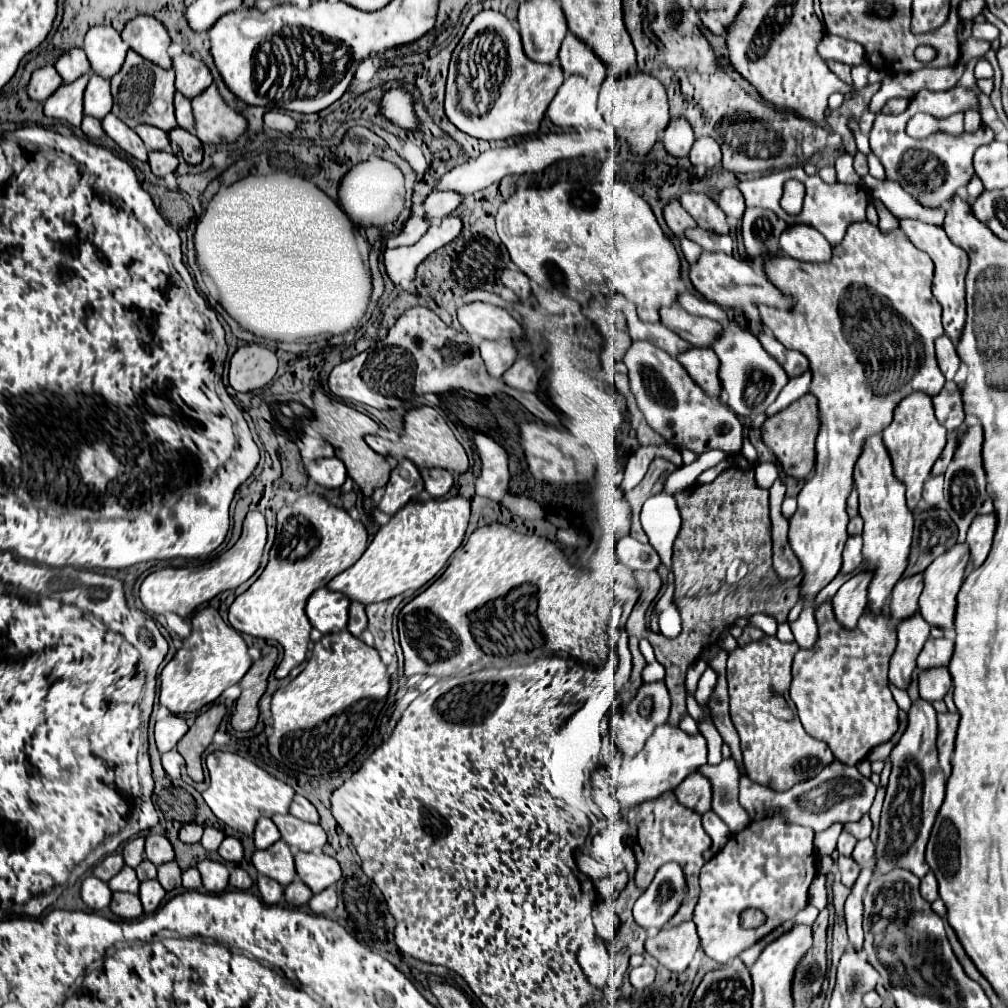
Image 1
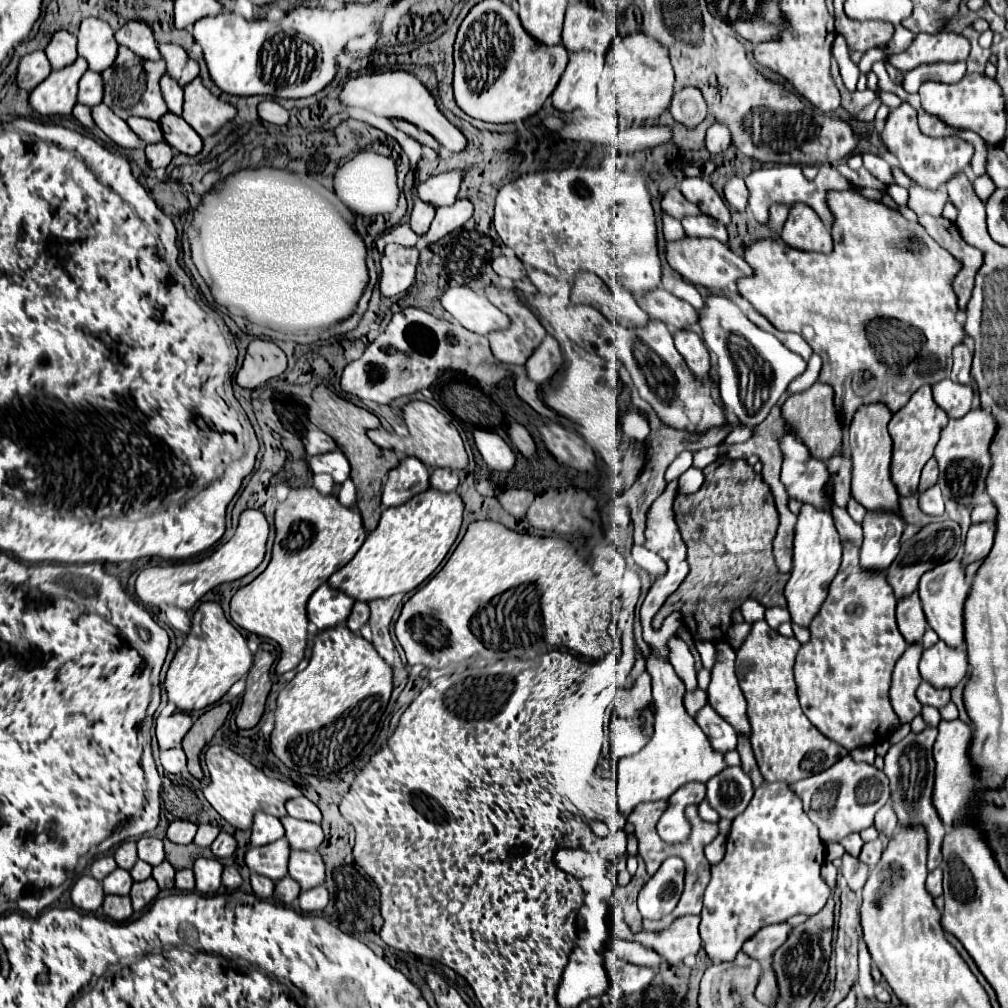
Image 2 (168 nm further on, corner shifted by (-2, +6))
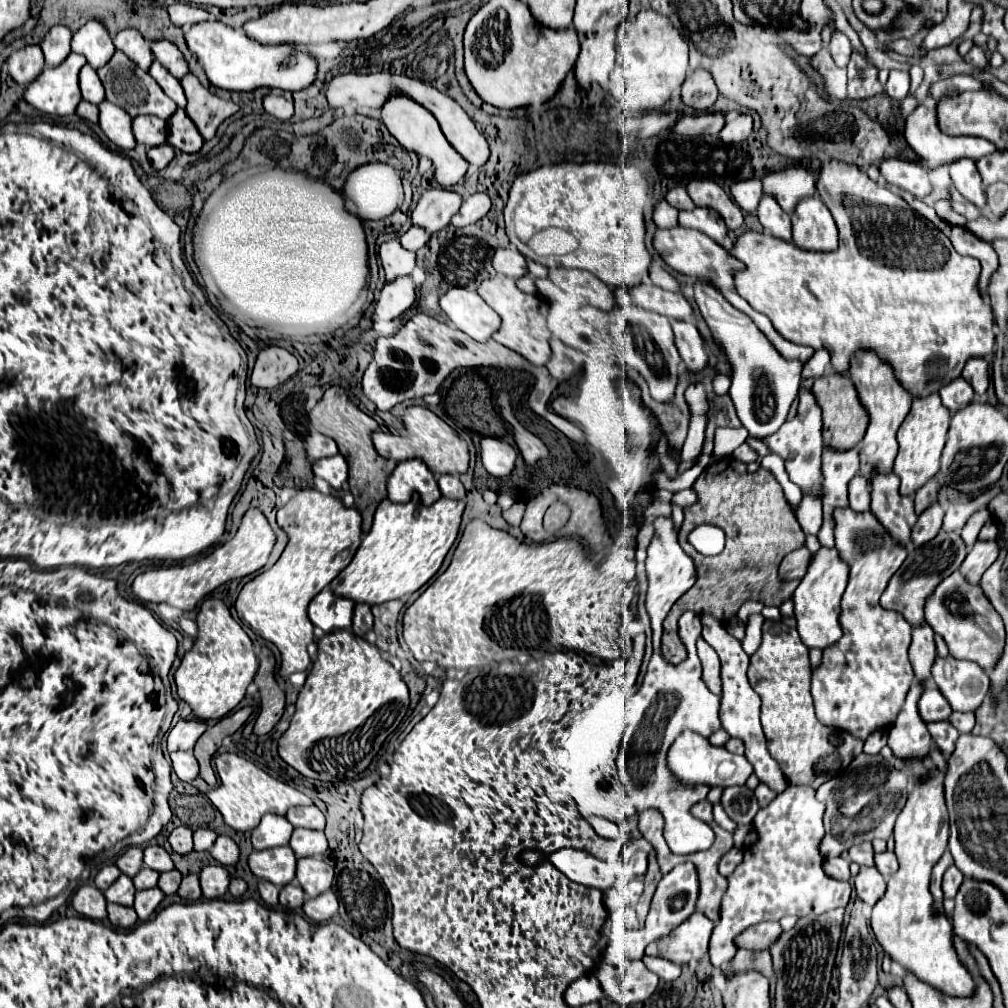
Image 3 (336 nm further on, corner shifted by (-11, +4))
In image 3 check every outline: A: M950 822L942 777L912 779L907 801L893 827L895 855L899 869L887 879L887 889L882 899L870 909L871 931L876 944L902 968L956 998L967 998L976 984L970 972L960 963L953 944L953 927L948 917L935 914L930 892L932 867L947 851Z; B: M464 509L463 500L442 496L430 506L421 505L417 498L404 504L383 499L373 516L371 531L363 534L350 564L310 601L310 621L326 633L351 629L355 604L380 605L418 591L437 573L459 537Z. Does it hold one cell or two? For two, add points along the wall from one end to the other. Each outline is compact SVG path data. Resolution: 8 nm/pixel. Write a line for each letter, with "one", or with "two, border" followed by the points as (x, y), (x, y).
A: one
B: two, border (327, 587), (336, 594), (349, 598), (354, 604)

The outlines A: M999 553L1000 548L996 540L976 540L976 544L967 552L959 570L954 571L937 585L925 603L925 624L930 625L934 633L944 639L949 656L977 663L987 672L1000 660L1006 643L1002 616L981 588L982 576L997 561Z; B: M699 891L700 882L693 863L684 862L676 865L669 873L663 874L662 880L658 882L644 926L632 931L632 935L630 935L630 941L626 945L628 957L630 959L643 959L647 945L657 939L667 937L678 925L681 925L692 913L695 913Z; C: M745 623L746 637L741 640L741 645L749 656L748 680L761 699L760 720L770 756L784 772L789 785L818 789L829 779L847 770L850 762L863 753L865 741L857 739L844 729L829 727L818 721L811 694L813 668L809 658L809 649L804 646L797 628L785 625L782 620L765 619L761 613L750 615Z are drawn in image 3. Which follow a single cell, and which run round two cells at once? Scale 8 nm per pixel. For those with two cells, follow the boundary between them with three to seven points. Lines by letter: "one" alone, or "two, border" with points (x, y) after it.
A: two, border (959, 570), (969, 582), (980, 586)
B: one
C: two, border (765, 619), (760, 628), (761, 640), (759, 646), (749, 656)

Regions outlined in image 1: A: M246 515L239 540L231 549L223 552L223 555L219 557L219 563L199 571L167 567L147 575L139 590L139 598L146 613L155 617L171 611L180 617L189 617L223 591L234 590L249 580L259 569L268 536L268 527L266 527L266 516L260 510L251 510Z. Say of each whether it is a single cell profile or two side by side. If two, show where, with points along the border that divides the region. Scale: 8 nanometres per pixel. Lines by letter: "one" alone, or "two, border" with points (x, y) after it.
A: one

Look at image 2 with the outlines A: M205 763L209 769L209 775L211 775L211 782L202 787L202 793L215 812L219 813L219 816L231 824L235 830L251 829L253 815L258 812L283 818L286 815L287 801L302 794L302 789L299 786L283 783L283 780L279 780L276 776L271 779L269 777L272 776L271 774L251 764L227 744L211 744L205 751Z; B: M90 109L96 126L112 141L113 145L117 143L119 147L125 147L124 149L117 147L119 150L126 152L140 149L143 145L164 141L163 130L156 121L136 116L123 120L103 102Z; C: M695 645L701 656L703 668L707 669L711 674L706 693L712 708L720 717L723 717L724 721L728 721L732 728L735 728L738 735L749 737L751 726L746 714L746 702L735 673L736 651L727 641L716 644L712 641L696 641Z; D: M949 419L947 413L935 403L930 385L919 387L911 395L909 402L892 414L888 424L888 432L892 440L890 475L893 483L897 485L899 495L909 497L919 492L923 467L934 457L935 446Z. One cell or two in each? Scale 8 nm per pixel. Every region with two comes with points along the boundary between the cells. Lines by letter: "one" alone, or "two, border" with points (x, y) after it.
A: one
B: two, border (126, 120), (125, 122), (143, 144)
C: two, border (716, 644), (715, 661), (710, 671)
D: one

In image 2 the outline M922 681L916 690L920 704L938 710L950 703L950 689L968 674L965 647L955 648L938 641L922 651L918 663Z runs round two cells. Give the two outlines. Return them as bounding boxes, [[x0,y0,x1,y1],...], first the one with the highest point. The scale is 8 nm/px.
[[918,641,968,688],[916,680,950,710]]

